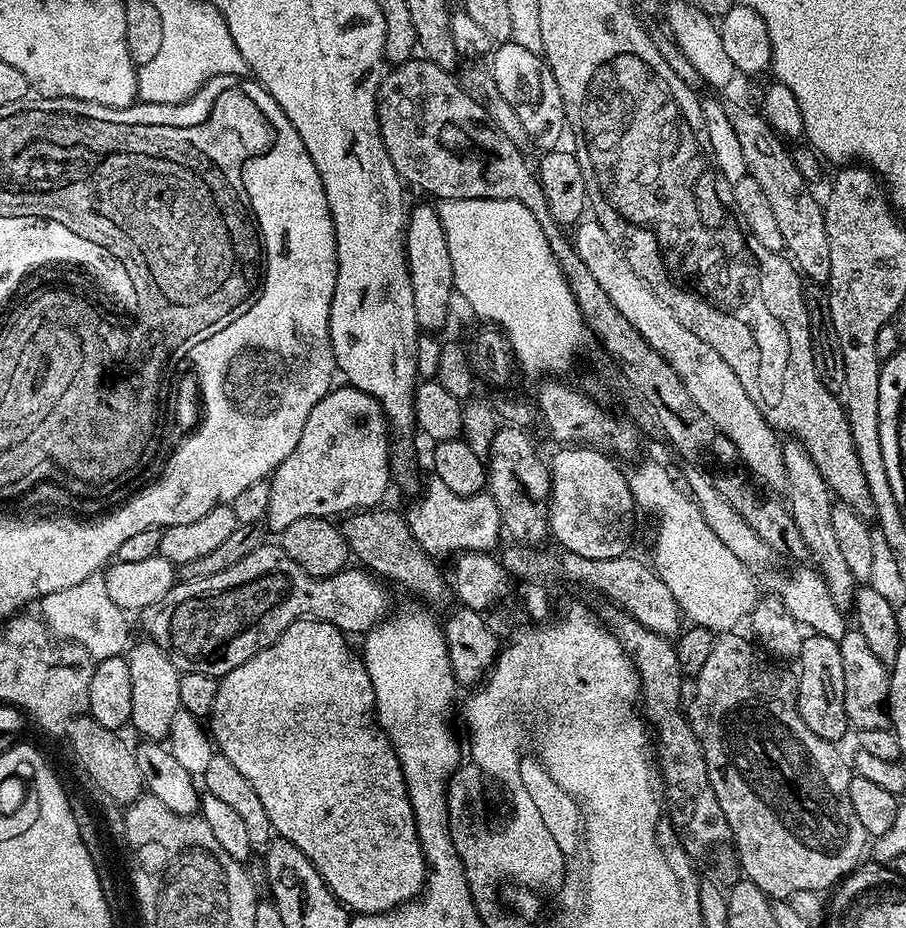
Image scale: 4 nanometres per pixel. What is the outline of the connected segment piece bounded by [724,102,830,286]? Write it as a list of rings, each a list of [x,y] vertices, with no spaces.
[[[724,104],[726,116],[730,120],[730,124],[734,128],[734,133],[738,134],[739,145],[742,146],[743,157],[745,158],[745,166],[747,175],[754,178],[754,182],[758,182],[758,186],[762,186],[762,191],[766,193],[766,199],[770,201],[770,207],[774,218],[778,222],[778,230],[782,230],[782,238],[784,239],[784,248],[793,264],[796,265],[801,277],[805,281],[811,282],[816,286],[827,285],[830,278],[830,242],[826,238],[826,226],[824,225],[824,209],[821,201],[815,200],[810,193],[804,189],[804,176],[800,173],[800,168],[796,165],[796,160],[790,153],[784,149],[785,141],[781,139],[775,129],[768,124],[763,115],[754,107],[747,108],[744,104]]]

